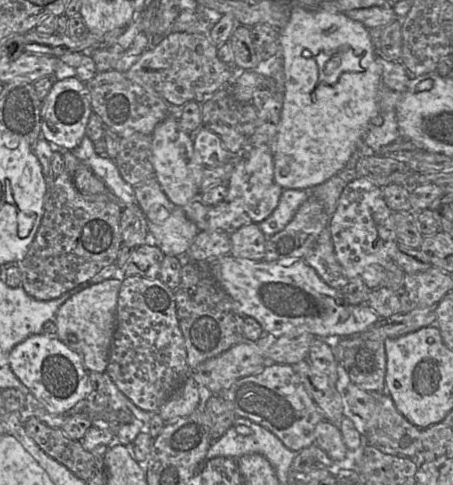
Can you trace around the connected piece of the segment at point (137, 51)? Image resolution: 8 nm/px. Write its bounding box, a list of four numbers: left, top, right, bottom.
[81,32,149,73]

